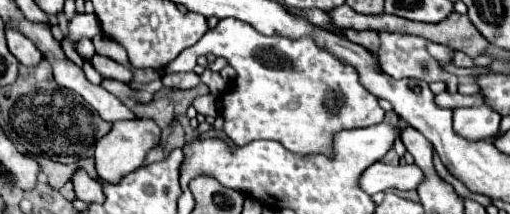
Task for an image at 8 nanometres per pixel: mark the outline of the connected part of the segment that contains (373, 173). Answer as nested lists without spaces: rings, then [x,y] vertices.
[[[376,162],[360,176],[360,188],[372,196],[376,192],[386,192],[386,188],[414,190],[422,180],[422,172],[416,164],[388,166],[384,162]]]

